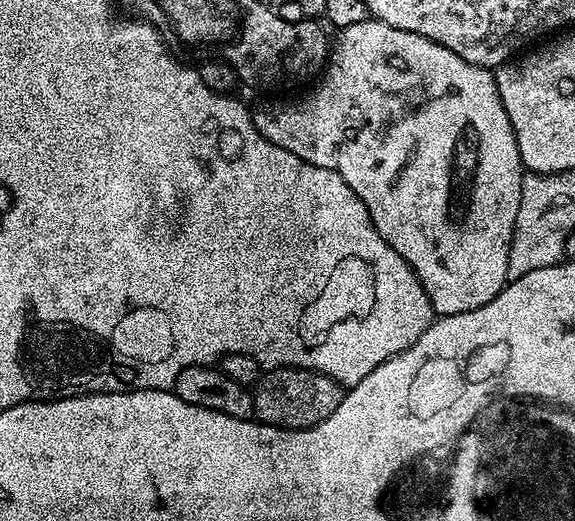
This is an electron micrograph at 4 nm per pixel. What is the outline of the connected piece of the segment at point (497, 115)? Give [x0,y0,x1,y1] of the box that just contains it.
[252,19,526,317]

